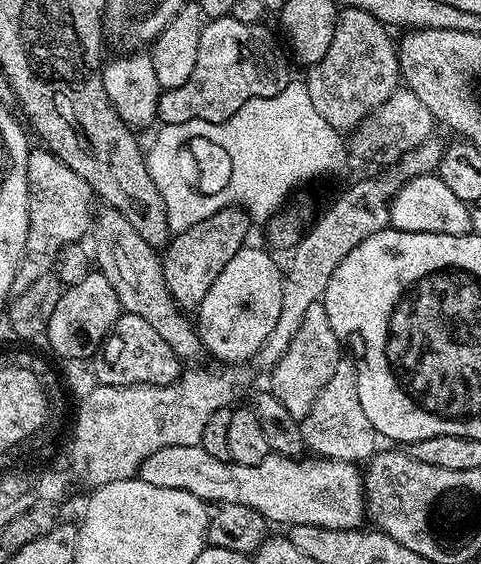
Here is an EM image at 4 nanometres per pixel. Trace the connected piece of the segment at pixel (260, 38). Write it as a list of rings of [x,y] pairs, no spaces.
[[[230,16],[210,19],[201,32],[197,65],[189,80],[185,80],[181,88],[160,93],[158,121],[164,126],[185,124],[185,120],[224,122],[249,100],[277,96],[277,92],[284,90],[293,78],[287,67],[288,55],[265,27],[263,24],[241,24],[241,20]]]

